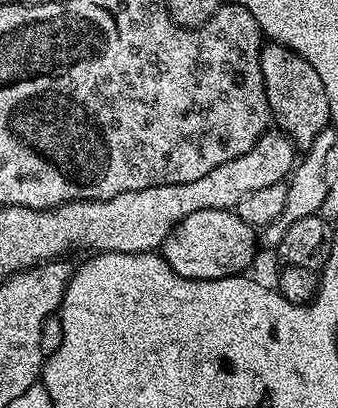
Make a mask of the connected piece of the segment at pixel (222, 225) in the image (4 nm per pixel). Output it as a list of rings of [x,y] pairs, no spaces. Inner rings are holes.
[[[205,208],[205,212],[193,212],[193,216],[185,216],[185,220],[181,220],[181,224],[169,232],[161,253],[167,261],[167,267],[186,278],[234,278],[242,275],[246,271],[243,269],[254,260],[255,242],[257,246],[256,227],[245,224],[245,220],[241,220],[234,209]]]

